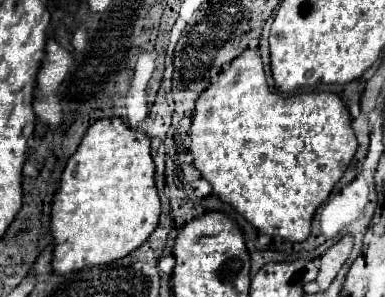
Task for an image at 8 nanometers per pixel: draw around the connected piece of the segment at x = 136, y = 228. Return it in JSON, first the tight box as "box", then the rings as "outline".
{"box":[51,117,159,273],"outline":[[[121,117],[97,119],[85,133],[79,149],[67,161],[61,185],[53,201],[51,231],[55,237],[53,267],[57,273],[79,271],[89,265],[117,261],[145,243],[159,223],[159,195],[155,189],[155,163],[149,153],[151,137],[143,131],[133,131]]]}

